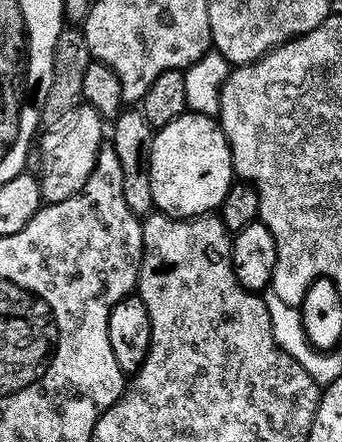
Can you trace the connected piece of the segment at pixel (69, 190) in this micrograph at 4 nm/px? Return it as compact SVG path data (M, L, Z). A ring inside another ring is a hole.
M81 103L62 115L56 124L47 128L49 130L44 135L42 133L39 136L40 153L46 157L46 165L38 180L41 198L47 204L61 202L83 192L86 179L93 173L97 153L104 143L102 126L104 123L99 112L87 103Z

